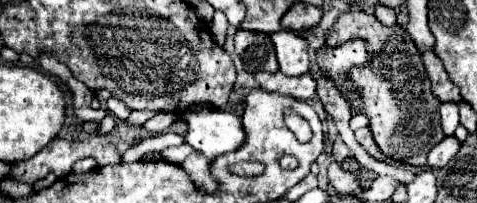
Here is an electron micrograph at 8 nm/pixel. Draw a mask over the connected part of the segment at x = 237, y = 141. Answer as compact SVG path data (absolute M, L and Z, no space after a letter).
M201 106L193 112L185 112L183 116L189 124L189 132L185 136L187 144L203 152L209 162L213 162L217 156L235 152L241 148L241 142L245 142L243 124L239 116L231 112L219 112L211 106Z

